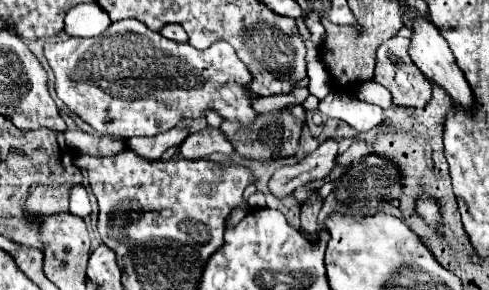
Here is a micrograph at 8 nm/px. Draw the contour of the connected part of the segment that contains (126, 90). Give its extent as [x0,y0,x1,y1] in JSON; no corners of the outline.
[45,19,257,139]

